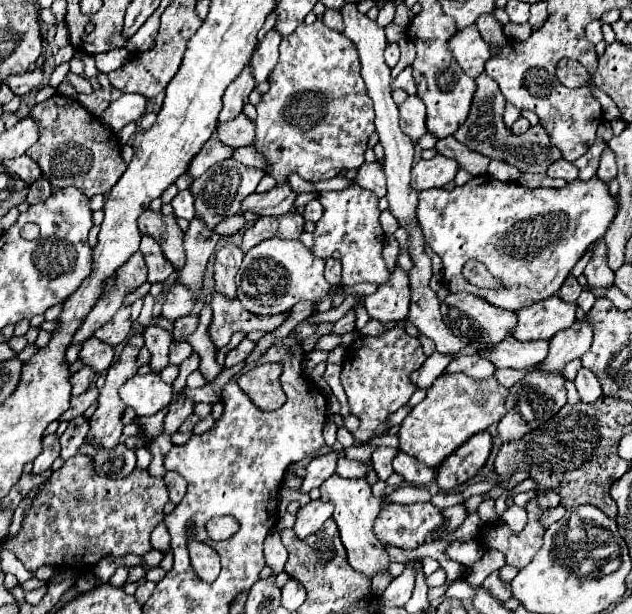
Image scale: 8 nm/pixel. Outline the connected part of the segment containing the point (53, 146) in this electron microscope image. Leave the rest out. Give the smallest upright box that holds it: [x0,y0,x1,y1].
[26,93,126,197]

